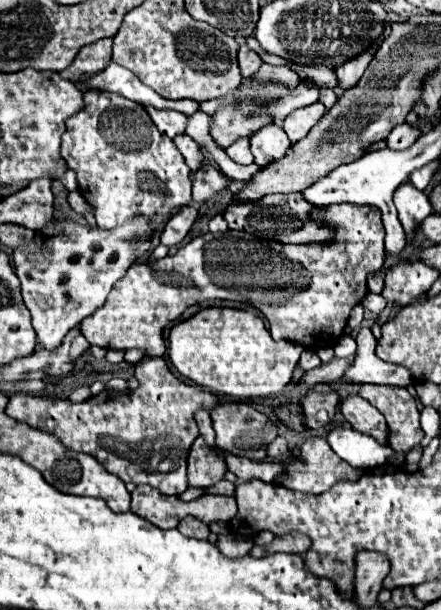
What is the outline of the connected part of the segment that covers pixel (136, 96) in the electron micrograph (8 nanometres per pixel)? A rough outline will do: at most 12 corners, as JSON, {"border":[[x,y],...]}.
{"border":[[116,65],[82,75],[76,87],[118,93],[154,109],[184,115],[198,111],[190,99],[164,99],[132,71]]}

